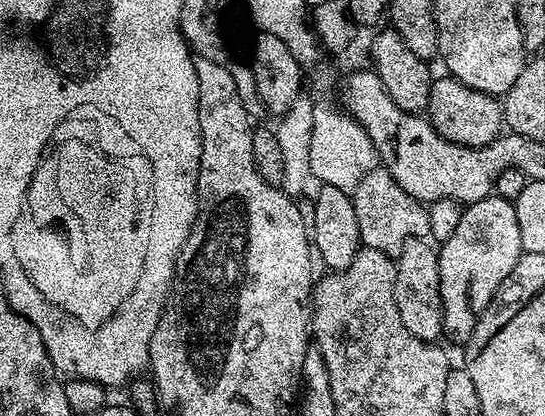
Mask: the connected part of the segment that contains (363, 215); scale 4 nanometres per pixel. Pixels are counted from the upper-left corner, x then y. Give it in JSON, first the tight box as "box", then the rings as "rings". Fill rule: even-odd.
{"box":[351,166,429,256],"rings":[[[377,166],[351,192],[355,205],[355,221],[359,221],[359,237],[364,246],[381,251],[385,255],[396,256],[398,251],[412,239],[424,239],[429,234],[426,204],[411,197],[407,189],[399,186],[399,181],[391,177],[385,168]]]}

